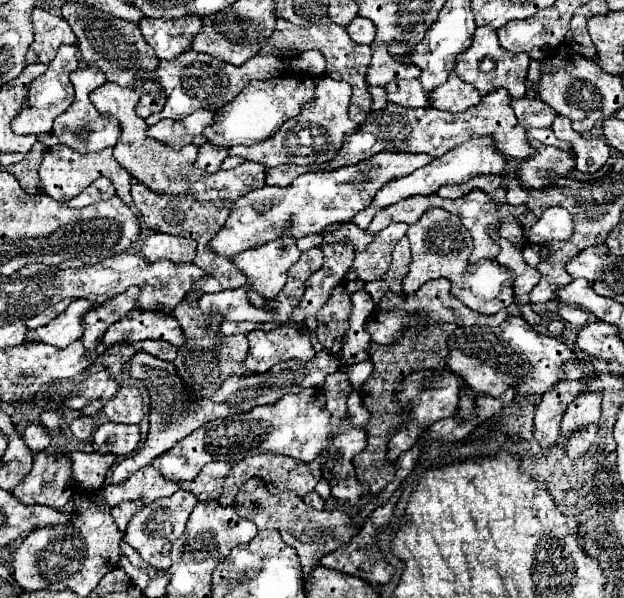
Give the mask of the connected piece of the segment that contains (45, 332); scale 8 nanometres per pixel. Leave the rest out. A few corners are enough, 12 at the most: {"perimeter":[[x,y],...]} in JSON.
{"perimeter":[[72,301],[48,325],[28,329],[26,341],[68,347],[82,337],[80,315],[96,305]]}

